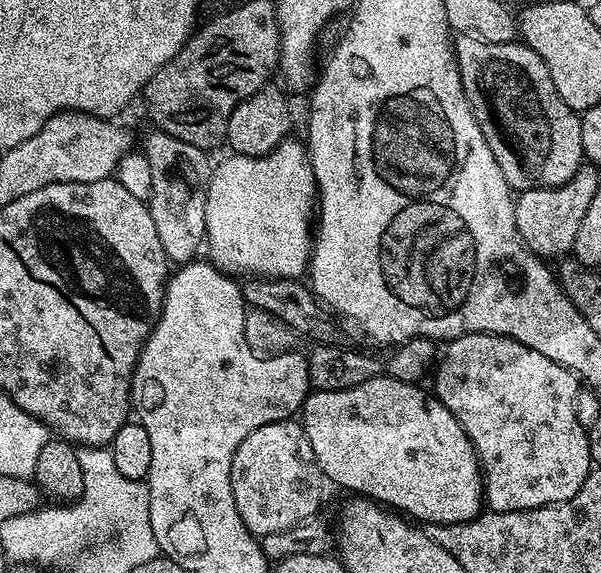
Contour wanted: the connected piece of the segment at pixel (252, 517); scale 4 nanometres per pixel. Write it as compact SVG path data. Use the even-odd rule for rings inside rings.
M296 420L266 424L250 432L234 452L230 480L238 516L257 536L294 528L313 517L320 506L322 475L314 460L314 448L310 448L303 425Z

